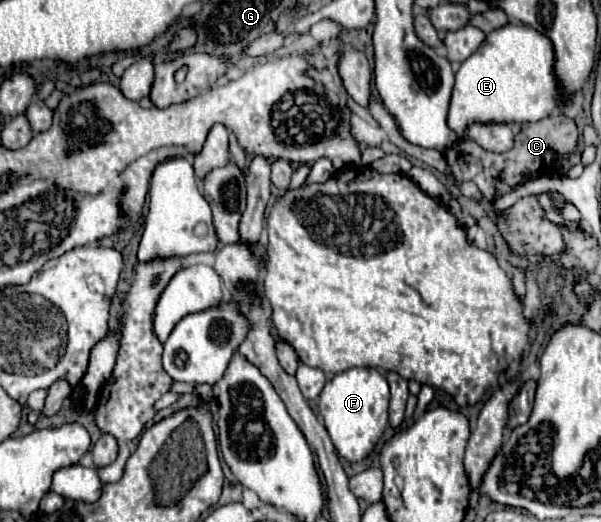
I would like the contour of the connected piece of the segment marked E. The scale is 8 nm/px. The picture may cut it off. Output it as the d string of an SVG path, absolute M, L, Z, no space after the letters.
M522 25L502 27L500 31L492 31L486 41L478 47L474 55L470 55L456 73L456 85L452 91L450 101L450 113L448 113L448 125L458 135L458 139L466 137L466 129L472 123L536 123L548 115L552 115L558 109L558 101L554 101L554 93L558 91L558 83L552 71L554 63L554 51L548 37L540 35L538 31Z

